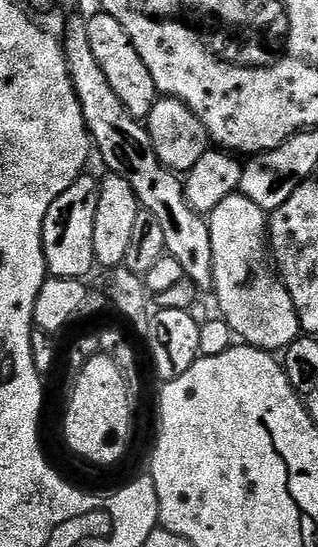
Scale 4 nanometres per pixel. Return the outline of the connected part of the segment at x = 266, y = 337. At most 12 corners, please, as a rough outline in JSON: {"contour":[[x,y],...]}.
{"contour":[[240,191],[208,215],[218,305],[282,351],[296,307],[268,260],[268,213]]}

